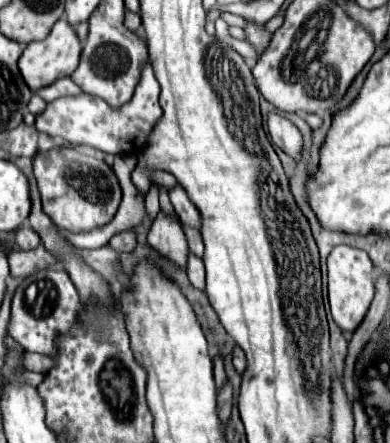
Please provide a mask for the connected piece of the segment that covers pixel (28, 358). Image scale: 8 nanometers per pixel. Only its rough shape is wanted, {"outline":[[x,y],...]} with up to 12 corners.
{"outline":[[24,352],[22,363],[29,371],[47,372],[54,360]]}

